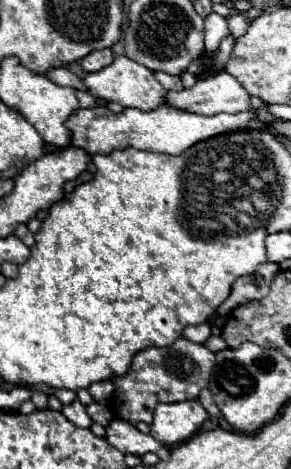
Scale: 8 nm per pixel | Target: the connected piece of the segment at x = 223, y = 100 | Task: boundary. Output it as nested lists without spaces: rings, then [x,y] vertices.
[[[218,73],[206,81],[198,81],[192,89],[182,91],[168,91],[168,103],[174,107],[182,107],[186,111],[194,111],[200,115],[216,115],[216,113],[238,113],[250,109],[250,95],[240,85],[238,79],[234,79],[230,73]]]

